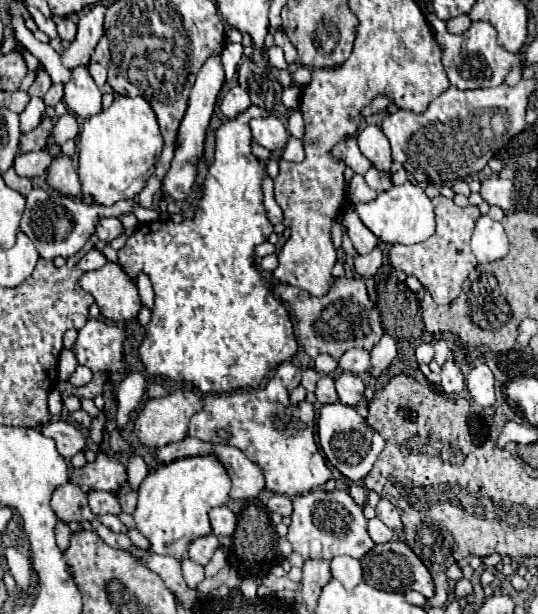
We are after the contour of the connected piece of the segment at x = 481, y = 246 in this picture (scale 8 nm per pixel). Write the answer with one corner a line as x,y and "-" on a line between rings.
482,215
476,221
472,233
472,251
478,263
490,263
502,259
508,253
508,239
502,229
502,223
496,223
488,215

